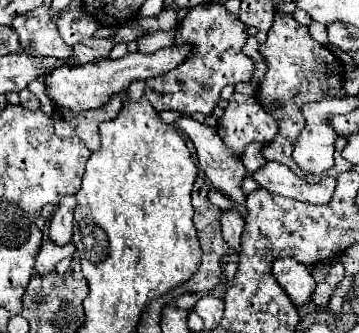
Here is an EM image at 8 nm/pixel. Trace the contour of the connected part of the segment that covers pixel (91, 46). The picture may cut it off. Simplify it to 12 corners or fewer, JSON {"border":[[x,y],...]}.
{"border":[[88,38],[72,46],[74,64],[106,58],[112,38]]}

